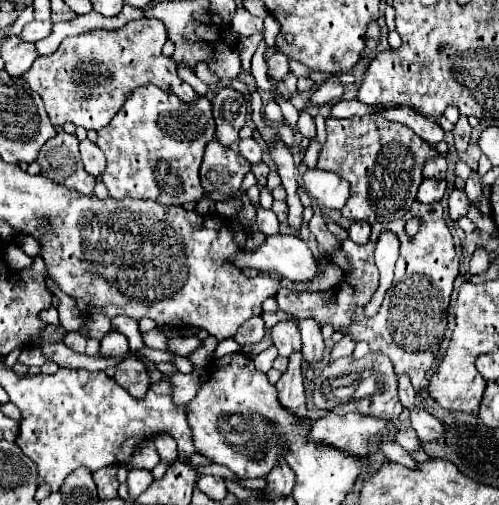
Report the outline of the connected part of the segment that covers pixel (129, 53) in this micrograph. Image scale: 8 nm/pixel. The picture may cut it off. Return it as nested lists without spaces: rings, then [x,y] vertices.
[[[152,18],[132,20],[118,30],[92,30],[80,36],[70,36],[62,40],[54,54],[40,56],[24,74],[24,82],[40,94],[54,126],[72,122],[86,130],[100,130],[114,118],[136,86],[154,84],[176,94],[182,102],[198,98],[192,86],[178,76],[174,60],[162,56],[166,40],[166,26]]]

